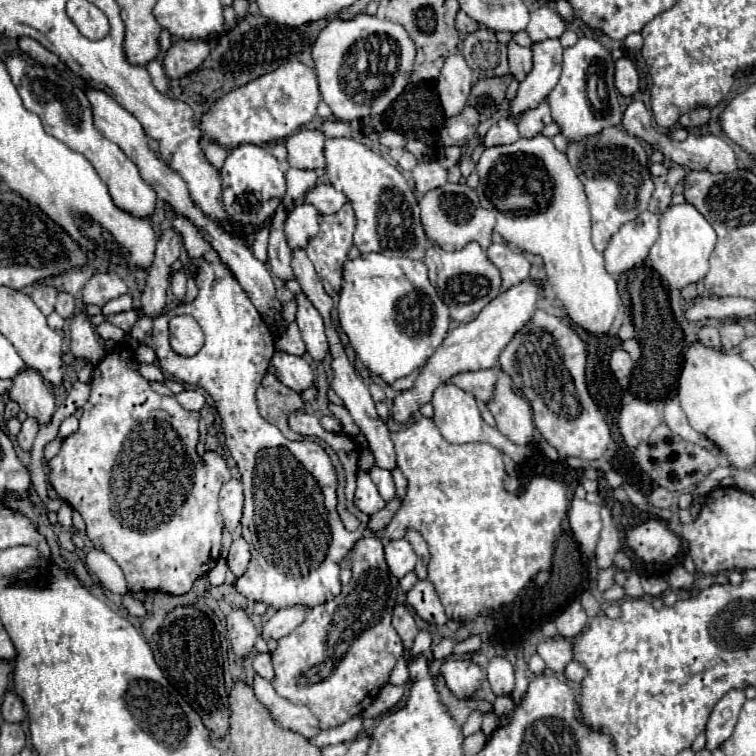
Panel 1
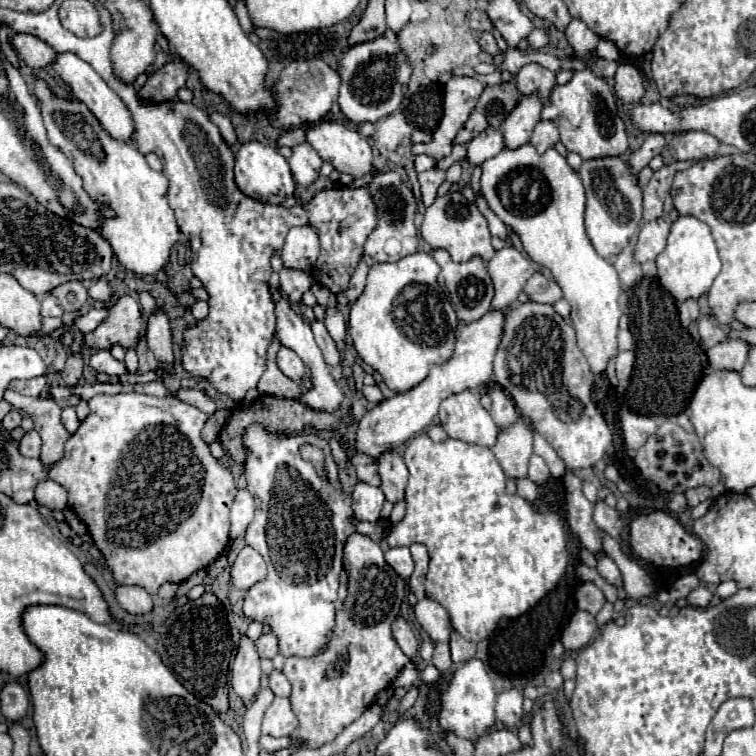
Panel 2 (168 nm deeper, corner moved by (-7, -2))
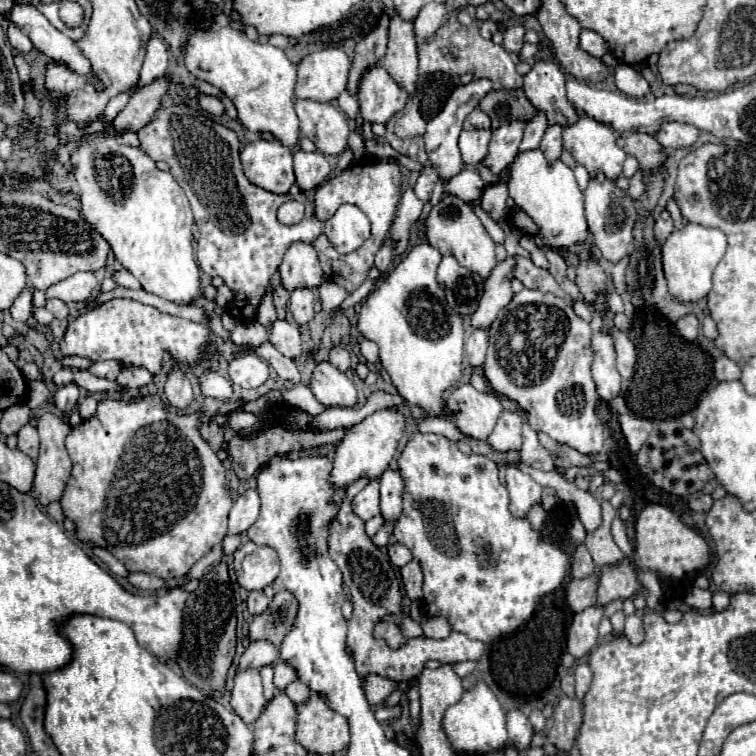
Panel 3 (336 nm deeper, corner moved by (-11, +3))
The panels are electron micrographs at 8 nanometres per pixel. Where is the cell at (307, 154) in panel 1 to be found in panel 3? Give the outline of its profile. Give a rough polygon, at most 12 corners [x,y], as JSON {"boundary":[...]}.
{"boundary":[[320,152],[294,154],[296,184],[318,188],[330,174]]}

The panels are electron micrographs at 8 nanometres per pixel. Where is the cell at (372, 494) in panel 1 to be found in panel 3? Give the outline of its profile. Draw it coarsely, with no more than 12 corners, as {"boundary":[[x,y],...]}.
{"boundary":[[378,480],[368,482],[352,500],[364,522],[380,514]]}

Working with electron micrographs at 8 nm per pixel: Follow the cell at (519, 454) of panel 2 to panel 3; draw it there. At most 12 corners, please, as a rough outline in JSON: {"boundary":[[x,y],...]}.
{"boundary":[[516,466],[506,468],[510,512],[526,518],[542,486]]}

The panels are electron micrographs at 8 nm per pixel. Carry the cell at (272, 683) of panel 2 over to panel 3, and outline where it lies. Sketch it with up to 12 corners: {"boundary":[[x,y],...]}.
{"boundary":[[294,680],[286,694],[296,706],[308,702],[310,688]]}

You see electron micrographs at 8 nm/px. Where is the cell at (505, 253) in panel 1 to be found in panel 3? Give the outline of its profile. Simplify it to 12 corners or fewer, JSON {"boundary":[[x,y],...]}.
{"boundary":[[514,260],[496,264],[486,280],[472,328],[490,328],[512,300]]}

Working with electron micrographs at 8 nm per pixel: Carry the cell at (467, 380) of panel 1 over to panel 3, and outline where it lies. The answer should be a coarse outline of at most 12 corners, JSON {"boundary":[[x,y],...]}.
{"boundary":[[504,410],[488,444],[500,452],[522,448],[522,418]]}

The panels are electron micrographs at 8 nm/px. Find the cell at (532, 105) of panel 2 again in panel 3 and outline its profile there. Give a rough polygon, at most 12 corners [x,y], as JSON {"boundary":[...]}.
{"boundary":[[524,122],[492,132],[482,164],[500,174],[518,154]]}

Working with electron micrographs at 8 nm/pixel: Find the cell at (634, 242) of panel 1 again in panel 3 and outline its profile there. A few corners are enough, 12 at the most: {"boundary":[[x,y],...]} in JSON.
{"boundary":[[664,210],[656,220],[654,234],[660,242],[674,228],[670,214]]}

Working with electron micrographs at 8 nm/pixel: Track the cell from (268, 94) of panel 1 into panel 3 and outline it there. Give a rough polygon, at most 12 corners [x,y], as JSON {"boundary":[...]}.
{"boundary":[[338,48],[298,64],[296,96],[330,102],[346,90],[352,58]]}

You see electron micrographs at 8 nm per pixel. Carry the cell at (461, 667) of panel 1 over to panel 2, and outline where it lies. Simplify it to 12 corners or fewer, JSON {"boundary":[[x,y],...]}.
{"boundary":[[484,663],[456,669],[440,725],[476,741],[490,731],[496,691]]}

